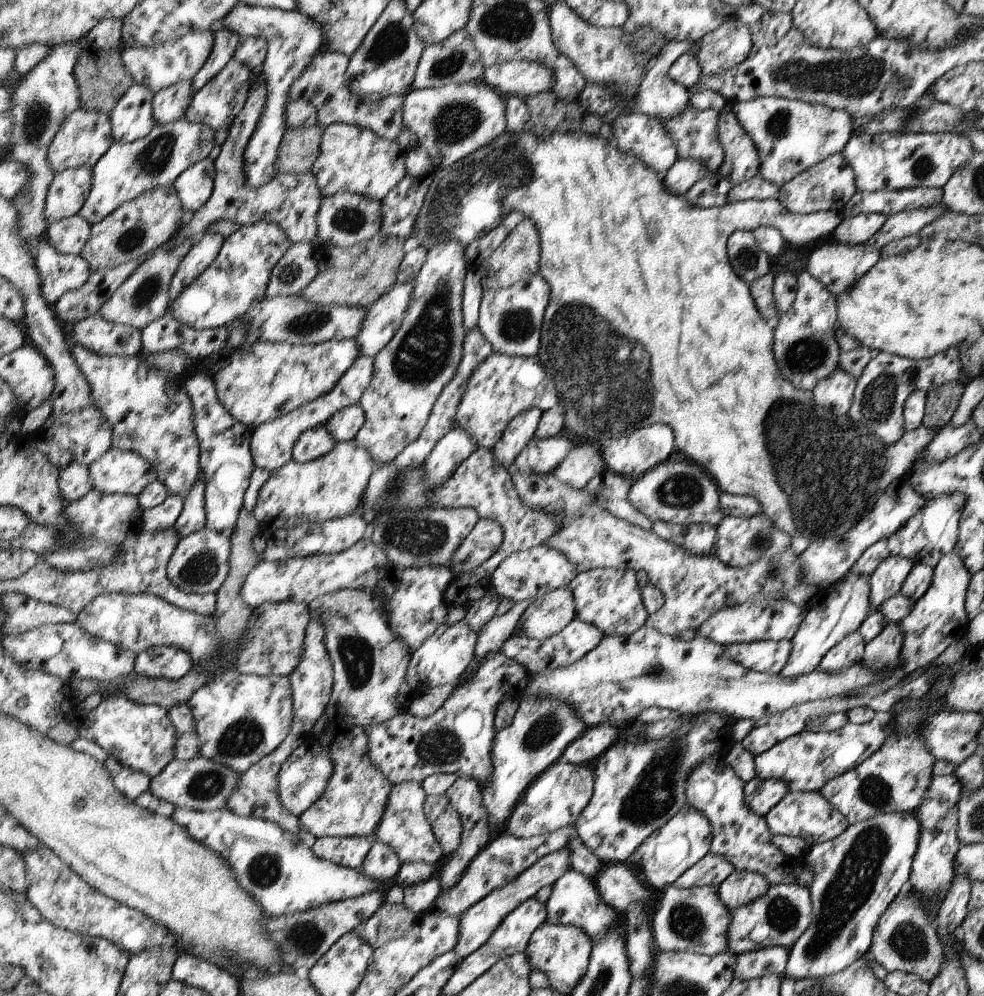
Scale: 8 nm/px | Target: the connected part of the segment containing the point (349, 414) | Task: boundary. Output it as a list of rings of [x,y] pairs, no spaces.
[[[351,405],[336,413],[326,425],[336,442],[353,440],[366,424],[366,412],[359,405]]]

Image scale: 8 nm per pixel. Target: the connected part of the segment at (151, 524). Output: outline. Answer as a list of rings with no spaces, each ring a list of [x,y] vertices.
[[[168,494],[168,498],[159,506],[143,509],[141,530],[156,532],[174,527],[183,510],[184,498],[180,494]]]

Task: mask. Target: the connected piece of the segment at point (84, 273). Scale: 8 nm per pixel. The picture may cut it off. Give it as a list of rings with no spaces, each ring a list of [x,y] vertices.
[[[47,236],[38,246],[37,266],[42,276],[42,294],[52,307],[68,292],[80,290],[90,280],[93,272],[81,255],[58,252]]]

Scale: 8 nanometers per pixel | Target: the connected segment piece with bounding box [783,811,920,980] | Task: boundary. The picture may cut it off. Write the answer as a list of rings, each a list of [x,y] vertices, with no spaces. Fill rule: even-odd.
[[[892,812],[879,814],[860,824],[852,824],[842,834],[814,844],[804,857],[805,863],[812,868],[814,878],[808,890],[812,900],[812,924],[808,931],[791,949],[791,957],[784,970],[784,978],[806,980],[806,978],[826,978],[844,972],[848,966],[858,962],[874,944],[875,930],[879,920],[887,912],[888,906],[910,882],[911,867],[919,850],[920,822],[914,812]]]

